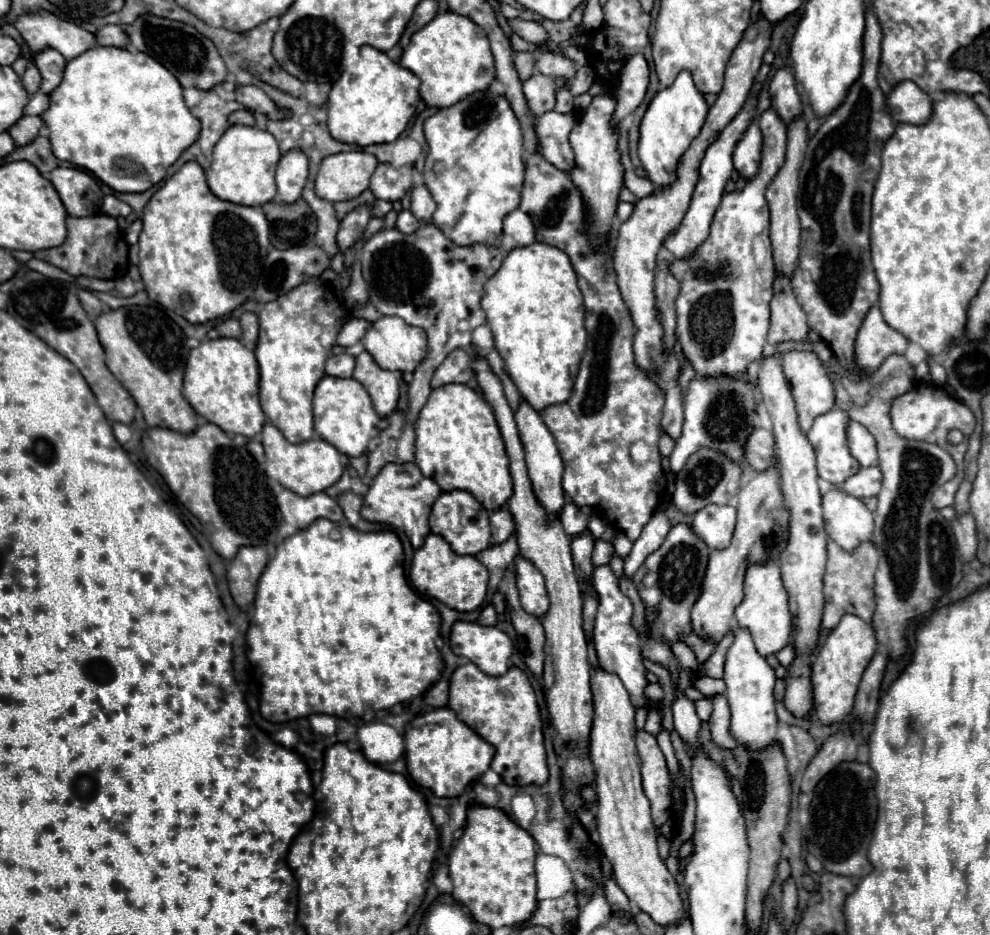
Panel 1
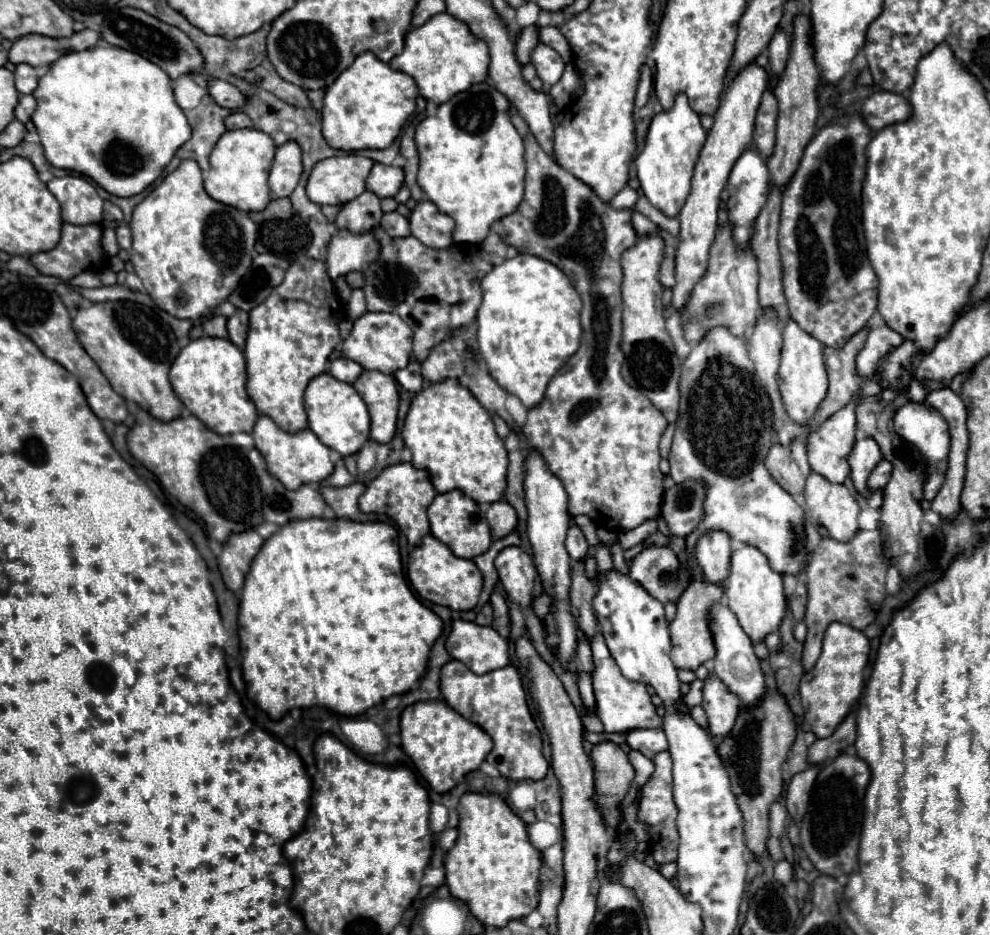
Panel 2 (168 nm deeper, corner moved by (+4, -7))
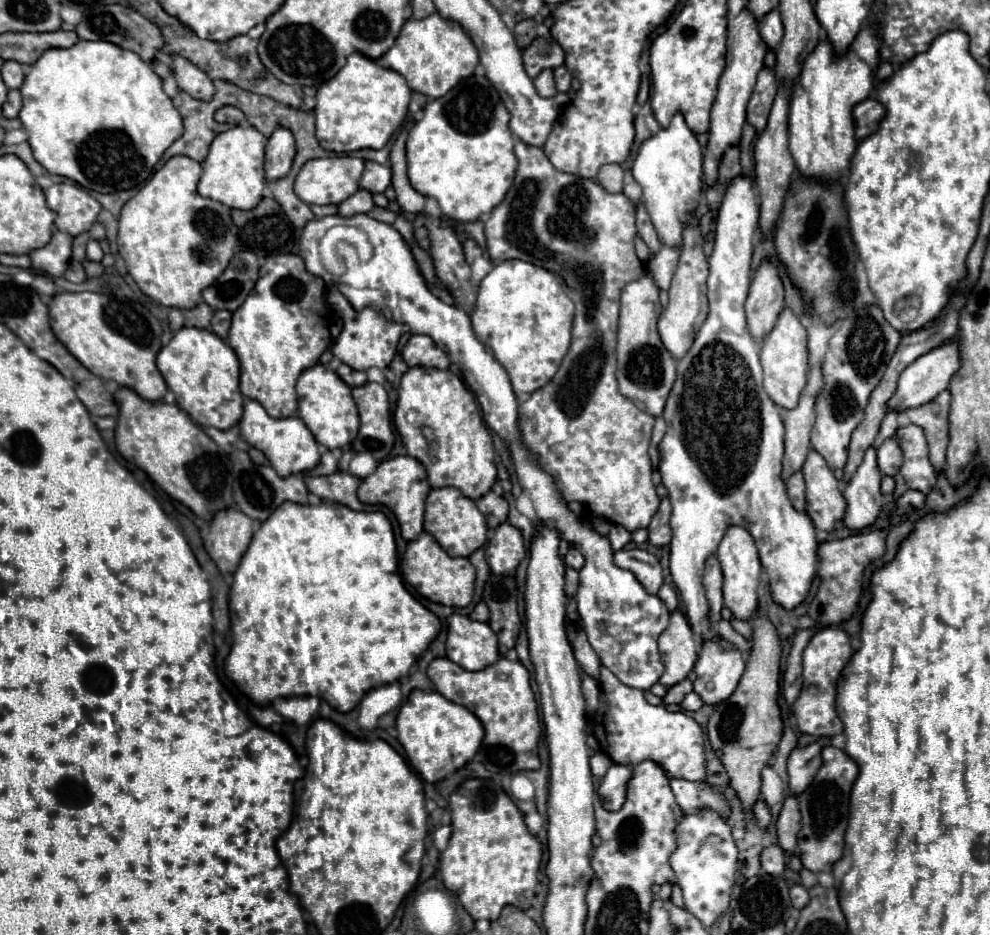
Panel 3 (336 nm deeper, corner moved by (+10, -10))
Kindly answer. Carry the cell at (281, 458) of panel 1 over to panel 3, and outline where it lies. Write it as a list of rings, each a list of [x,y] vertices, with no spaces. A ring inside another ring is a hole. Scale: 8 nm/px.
[[[250,400],[244,404],[244,414],[242,414],[238,428],[240,428],[242,438],[250,446],[264,452],[264,456],[270,460],[270,466],[274,466],[274,470],[278,470],[278,474],[302,474],[306,470],[316,468],[320,462],[318,442],[314,440],[314,436],[306,428],[306,424],[296,416],[282,418],[282,420],[270,418],[258,402]]]

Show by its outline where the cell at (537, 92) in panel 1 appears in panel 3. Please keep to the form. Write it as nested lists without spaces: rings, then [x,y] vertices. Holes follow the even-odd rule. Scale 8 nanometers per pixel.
[[[536,38],[524,52],[524,70],[530,78],[536,78],[544,68],[554,68],[552,62],[564,62],[564,50],[558,46],[558,42],[548,38]]]

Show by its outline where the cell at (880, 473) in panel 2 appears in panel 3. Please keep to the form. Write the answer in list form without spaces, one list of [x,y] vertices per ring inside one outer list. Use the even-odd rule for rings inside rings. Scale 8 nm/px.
[[[892,436],[878,448],[878,468],[882,476],[896,476],[902,464],[902,450],[898,448],[898,440]]]

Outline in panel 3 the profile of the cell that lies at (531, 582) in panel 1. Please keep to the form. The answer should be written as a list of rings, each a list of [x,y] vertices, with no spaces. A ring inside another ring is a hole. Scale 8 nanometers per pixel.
[[[500,524],[494,530],[494,536],[490,538],[490,544],[486,548],[486,562],[494,574],[502,576],[514,576],[518,564],[526,558],[524,542],[520,530],[514,526]]]

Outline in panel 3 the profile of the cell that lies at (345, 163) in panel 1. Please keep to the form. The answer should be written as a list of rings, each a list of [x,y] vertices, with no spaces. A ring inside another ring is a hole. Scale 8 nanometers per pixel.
[[[332,156],[332,158],[318,158],[306,162],[302,166],[296,182],[294,192],[298,198],[302,198],[306,204],[340,204],[354,192],[358,192],[358,182],[364,172],[364,160],[356,156]]]

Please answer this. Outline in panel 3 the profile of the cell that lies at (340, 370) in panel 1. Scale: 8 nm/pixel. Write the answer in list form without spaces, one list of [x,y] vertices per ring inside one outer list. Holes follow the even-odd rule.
[[[340,364],[338,370],[336,370],[336,374],[338,374],[350,388],[366,384],[366,374],[364,374],[364,372],[358,372],[358,370],[354,370],[354,368],[346,366],[346,364]]]

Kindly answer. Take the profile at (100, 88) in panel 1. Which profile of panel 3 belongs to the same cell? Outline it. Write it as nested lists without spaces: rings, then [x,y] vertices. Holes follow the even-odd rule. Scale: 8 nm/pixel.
[[[78,40],[72,48],[52,48],[46,50],[28,70],[26,80],[20,88],[22,92],[22,100],[24,106],[20,110],[20,120],[24,124],[24,130],[28,134],[28,142],[32,146],[34,158],[50,172],[50,174],[60,174],[66,176],[74,182],[78,182],[82,188],[92,190],[92,192],[102,192],[102,194],[110,194],[110,192],[120,192],[120,190],[132,190],[142,186],[154,172],[154,166],[158,164],[158,160],[162,158],[162,154],[182,136],[182,116],[178,114],[178,110],[174,108],[172,100],[164,94],[162,90],[162,78],[150,68],[150,64],[146,64],[142,58],[138,58],[138,54],[130,52],[130,50],[122,50],[110,42],[88,42],[88,40]]]

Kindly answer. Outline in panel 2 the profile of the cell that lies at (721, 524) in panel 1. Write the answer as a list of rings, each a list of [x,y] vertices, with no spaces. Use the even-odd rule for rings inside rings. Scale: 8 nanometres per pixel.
[[[722,531],[708,533],[696,545],[696,559],[702,567],[706,579],[714,585],[724,585],[730,571],[730,553],[732,541]]]

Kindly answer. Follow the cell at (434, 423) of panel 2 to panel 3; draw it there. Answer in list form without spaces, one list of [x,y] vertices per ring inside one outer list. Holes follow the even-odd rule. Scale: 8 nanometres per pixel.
[[[410,368],[398,390],[398,406],[394,412],[394,424],[402,442],[406,444],[408,456],[422,462],[428,474],[428,482],[432,488],[454,486],[462,490],[470,500],[482,498],[488,494],[496,482],[496,464],[494,464],[494,444],[492,436],[482,420],[482,410],[476,402],[476,396],[468,386],[450,370],[436,370],[436,368]]]

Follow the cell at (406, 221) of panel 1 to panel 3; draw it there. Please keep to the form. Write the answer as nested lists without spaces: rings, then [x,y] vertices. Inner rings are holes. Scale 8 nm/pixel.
[[[378,206],[370,212],[370,216],[372,216],[374,220],[386,222],[386,224],[394,224],[394,220],[396,220],[396,214],[394,214],[392,210],[388,210],[388,208],[378,208]]]

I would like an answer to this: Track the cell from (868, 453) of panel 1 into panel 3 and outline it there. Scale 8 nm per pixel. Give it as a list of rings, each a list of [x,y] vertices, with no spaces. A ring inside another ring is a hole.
[[[868,448],[854,478],[850,478],[844,488],[844,498],[848,502],[844,526],[862,530],[874,524],[884,506],[880,494],[880,480],[882,474],[876,464],[876,450]]]

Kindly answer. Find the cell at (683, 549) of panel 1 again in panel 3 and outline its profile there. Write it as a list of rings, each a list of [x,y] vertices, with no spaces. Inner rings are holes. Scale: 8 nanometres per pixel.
[[[642,548],[614,552],[614,562],[616,566],[630,570],[638,578],[638,582],[646,588],[648,594],[658,594],[660,586],[664,584],[664,576],[662,576],[658,558]]]

